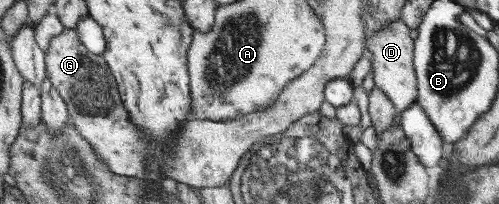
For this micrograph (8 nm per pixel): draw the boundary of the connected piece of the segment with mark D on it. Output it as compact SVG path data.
M402 21L390 23L382 29L374 31L373 35L366 39L365 46L371 52L370 73L374 86L378 88L386 98L392 102L392 105L399 111L406 109L416 96L416 78L414 77L414 68L412 67L413 41L411 35L408 35L409 28Z

